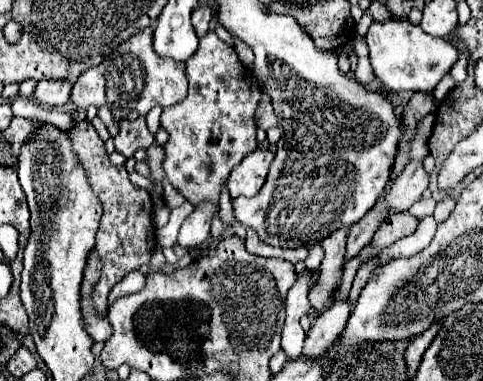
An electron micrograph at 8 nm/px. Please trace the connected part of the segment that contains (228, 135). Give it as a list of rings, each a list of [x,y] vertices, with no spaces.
[[[209,31],[199,41],[197,53],[185,65],[189,95],[161,115],[161,127],[169,133],[163,171],[165,179],[181,191],[189,203],[197,205],[203,199],[217,201],[231,169],[257,149],[257,125],[253,115],[263,91],[257,77],[241,65],[233,47],[223,43],[215,31]]]

